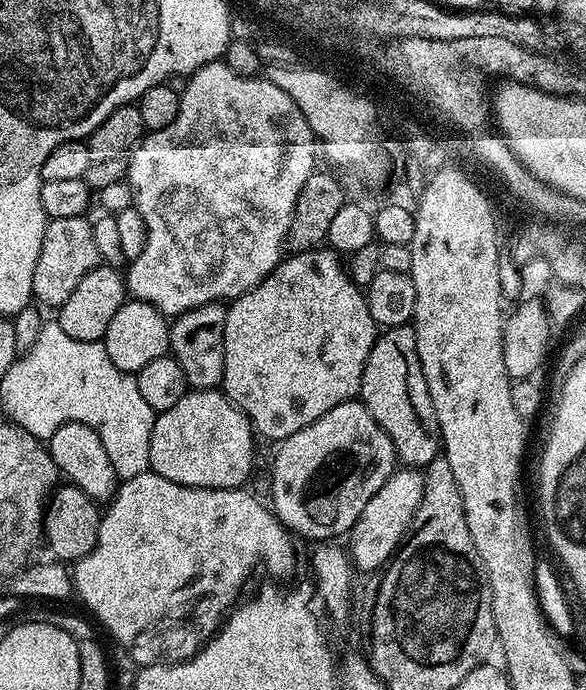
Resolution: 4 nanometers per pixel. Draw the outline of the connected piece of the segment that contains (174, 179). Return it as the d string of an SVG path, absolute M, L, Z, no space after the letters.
M223 59L213 60L204 64L187 77L188 85L180 92L180 109L178 118L157 132L148 132L140 143L132 149L127 157L128 174L126 181L135 192L134 206L142 214L142 222L146 222L146 246L138 258L127 265L126 288L135 299L146 302L158 309L166 318L175 318L183 312L194 310L196 307L231 302L243 292L248 292L266 279L281 262L286 252L286 241L290 222L294 218L294 206L298 202L298 194L302 186L306 186L306 178L317 167L318 141L313 136L302 110L285 90L274 86L272 81L260 74L245 74L235 72Z

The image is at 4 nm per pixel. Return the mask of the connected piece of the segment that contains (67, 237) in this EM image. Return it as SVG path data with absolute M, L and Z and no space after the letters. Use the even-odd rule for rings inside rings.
M84 216L48 220L44 226L42 250L34 266L32 295L37 305L45 309L58 310L70 298L70 293L77 288L78 282L90 274L101 263L98 246L94 246L92 233L93 221ZM45 304L45 305L44 305Z

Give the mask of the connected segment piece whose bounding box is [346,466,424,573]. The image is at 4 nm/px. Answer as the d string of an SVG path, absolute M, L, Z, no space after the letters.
M407 466L393 471L382 490L378 490L378 494L374 494L374 498L366 502L366 510L362 510L358 522L354 522L350 533L352 541L346 544L346 551L353 565L357 564L364 572L375 573L383 569L405 539L408 527L412 524L414 514L422 502L423 489L423 471Z

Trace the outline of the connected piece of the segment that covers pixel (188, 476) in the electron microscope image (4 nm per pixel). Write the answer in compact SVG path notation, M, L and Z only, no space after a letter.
M190 390L170 410L157 415L150 434L151 471L191 488L244 488L256 460L256 440L248 417L220 390Z

